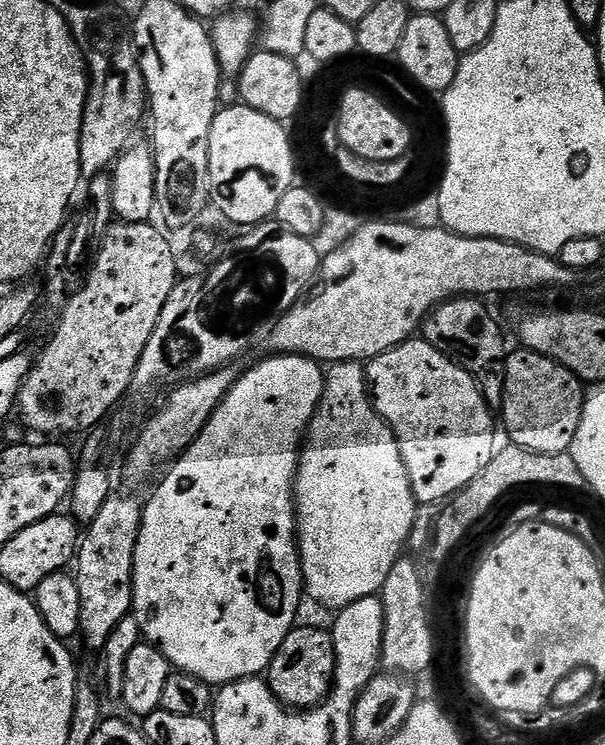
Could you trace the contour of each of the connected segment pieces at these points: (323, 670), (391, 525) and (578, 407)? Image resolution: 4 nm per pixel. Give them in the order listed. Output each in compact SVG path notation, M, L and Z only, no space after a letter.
M293 627L282 646L278 646L266 673L268 689L289 710L307 710L323 704L336 675L336 647L331 631L300 627Z
M344 360L341 364L331 365L327 369L324 378L324 393L320 399L320 405L316 408L316 413L308 426L306 439L303 441L300 450L300 463L296 467L296 482L292 485L292 495L296 502L296 543L300 545L300 565L304 575L304 592L312 600L317 600L324 608L339 610L358 602L367 596L375 596L384 587L386 578L390 570L394 570L397 560L401 559L404 543L408 540L408 535L412 532L412 527L416 524L416 511L418 505L410 478L406 474L406 466L402 462L400 447L396 441L396 436L382 417L376 413L372 407L370 393L368 390L368 378L366 368L363 363Z
M509 351L504 361L504 428L513 445L538 454L562 454L571 449L574 434L578 434L578 422L582 422L585 385L566 366L537 352Z

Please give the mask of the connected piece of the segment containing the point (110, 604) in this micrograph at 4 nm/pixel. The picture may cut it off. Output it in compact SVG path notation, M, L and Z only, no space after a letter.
M113 494L106 498L102 510L98 510L98 518L83 529L74 575L82 604L78 636L84 639L88 652L103 653L106 642L110 642L110 634L114 634L114 626L132 611L134 546L138 542L143 513L142 500L138 497Z

